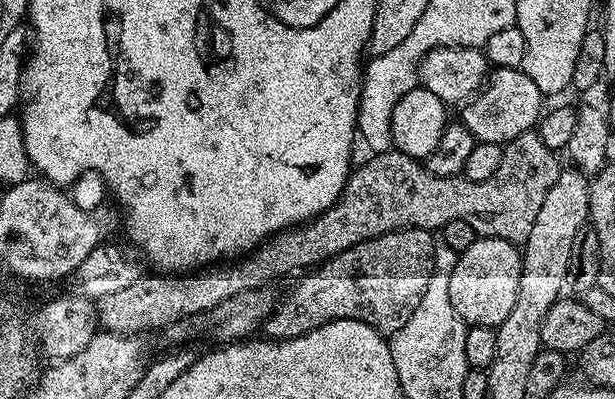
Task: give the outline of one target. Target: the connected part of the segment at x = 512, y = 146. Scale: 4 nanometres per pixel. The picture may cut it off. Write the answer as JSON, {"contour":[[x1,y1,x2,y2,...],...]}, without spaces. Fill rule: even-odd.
{"contour":[[537,129,505,143,500,168,496,168,496,173,488,180,479,182,465,176,432,176,419,159,409,158,393,148,382,154,370,154,363,166,355,165,351,169,341,196,323,214,266,239,237,260,181,276,139,276,128,288,97,299,97,325,107,334,142,336,145,330,161,331,176,320,216,308,216,304,240,292,273,283,273,278,289,270,300,272,313,268,364,240,379,238,394,230,438,232,448,220,464,220,472,224,475,235,524,244,544,205,544,196,548,196,548,188,558,179,558,158,559,155,540,140]]}

